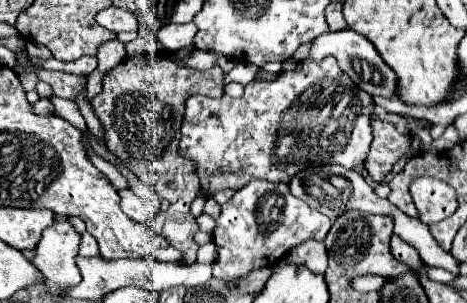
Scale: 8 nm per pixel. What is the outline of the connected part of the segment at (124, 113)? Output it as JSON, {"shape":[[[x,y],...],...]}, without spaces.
{"shape":[[[184,47],[174,53],[126,57],[104,75],[102,91],[90,99],[92,107],[96,109],[96,117],[100,117],[106,129],[108,149],[146,185],[156,189],[160,197],[172,203],[164,213],[162,235],[174,249],[182,253],[180,261],[184,265],[196,263],[198,243],[194,237],[200,231],[196,217],[190,213],[190,203],[200,191],[196,163],[182,157],[178,151],[184,103],[192,95],[222,97],[224,93],[222,69],[218,65],[204,71],[180,65],[180,61],[186,59],[192,51],[194,47]]]}

